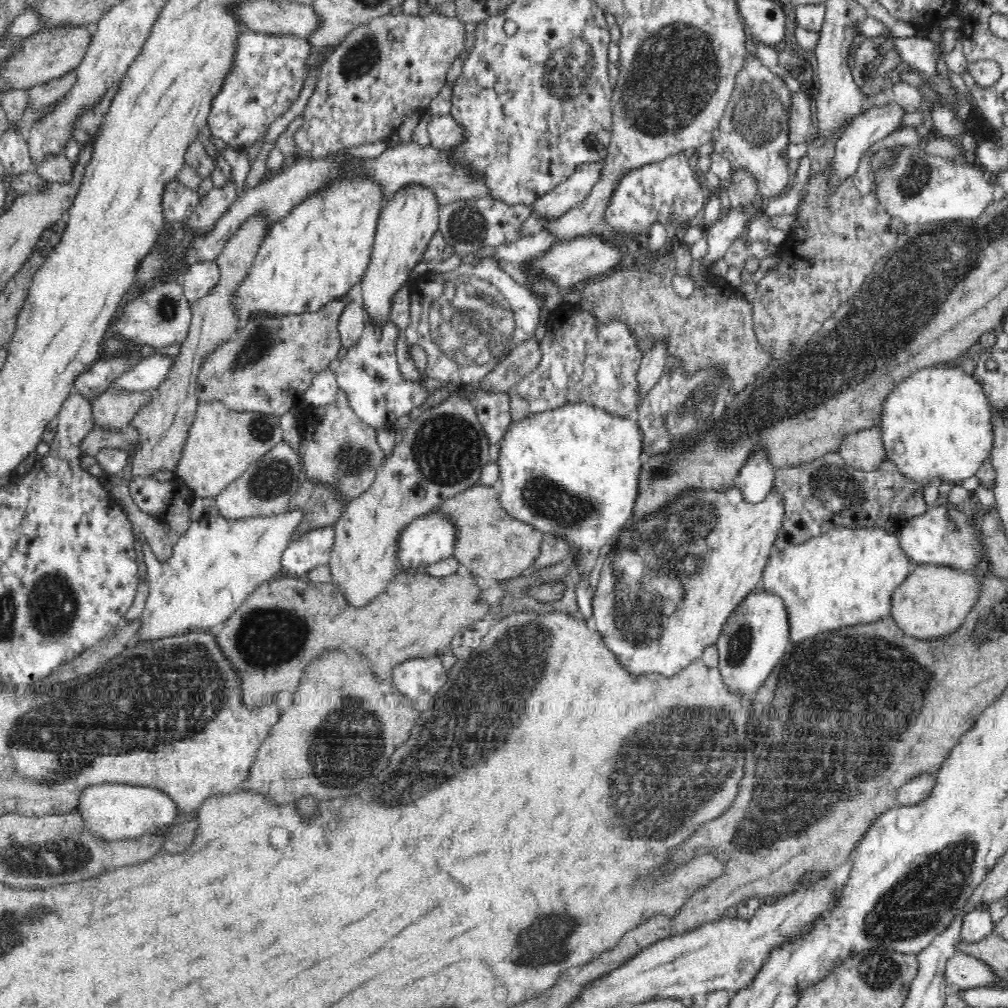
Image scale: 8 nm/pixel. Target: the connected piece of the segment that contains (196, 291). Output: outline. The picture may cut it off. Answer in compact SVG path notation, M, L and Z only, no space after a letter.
M196 261L196 264L188 266L184 276L184 294L188 301L194 302L209 293L220 280L220 270L215 261Z

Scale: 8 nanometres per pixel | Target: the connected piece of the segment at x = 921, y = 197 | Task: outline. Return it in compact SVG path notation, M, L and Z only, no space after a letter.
M895 146L898 151L896 164L892 168L882 168L876 176L873 193L885 210L900 224L926 224L944 220L978 219L998 197L993 179L978 164L959 164L956 160L948 161L944 157L928 155L917 146Z

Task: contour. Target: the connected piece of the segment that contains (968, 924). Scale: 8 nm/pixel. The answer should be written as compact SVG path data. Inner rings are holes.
M978 901L972 910L961 918L961 937L966 941L977 941L994 932L995 924L990 915L990 903Z

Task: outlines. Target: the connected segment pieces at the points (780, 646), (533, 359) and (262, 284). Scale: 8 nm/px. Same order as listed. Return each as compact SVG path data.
M762 586L750 591L729 614L717 638L718 667L725 685L752 697L784 656L790 641L790 617L780 595Z
M528 338L518 347L501 359L496 370L488 374L488 378L481 380L486 389L492 391L513 391L514 386L524 376L530 374L538 364L543 354L542 344L538 338Z
M382 139L374 141L373 143L362 143L360 146L348 146L342 147L339 151L335 153L328 154L329 158L349 158L341 166L341 172L343 175L341 177L334 177L330 179L325 185L310 191L298 206L292 207L292 210L288 212L288 216L278 220L274 226L272 226L268 237L264 240L262 247L258 254L256 254L256 260L254 260L254 265L251 274L245 279L245 282L238 287L238 296L236 296L236 305L238 305L238 313L240 313L240 318L242 321L246 320L252 313L268 313L268 315L287 315L288 313L301 313L302 311L317 311L324 303L330 302L332 299L338 298L343 295L346 291L352 289L358 289L358 285L364 279L365 273L367 272L367 267L370 265L371 254L373 250L373 245L375 242L375 235L377 232L377 225L380 219L380 208L382 208L382 200L384 200L384 189L380 185L378 179L374 179L374 175L370 171L366 171L366 161L364 160L374 160L374 158L379 158L380 154L386 152L388 143L383 142Z

